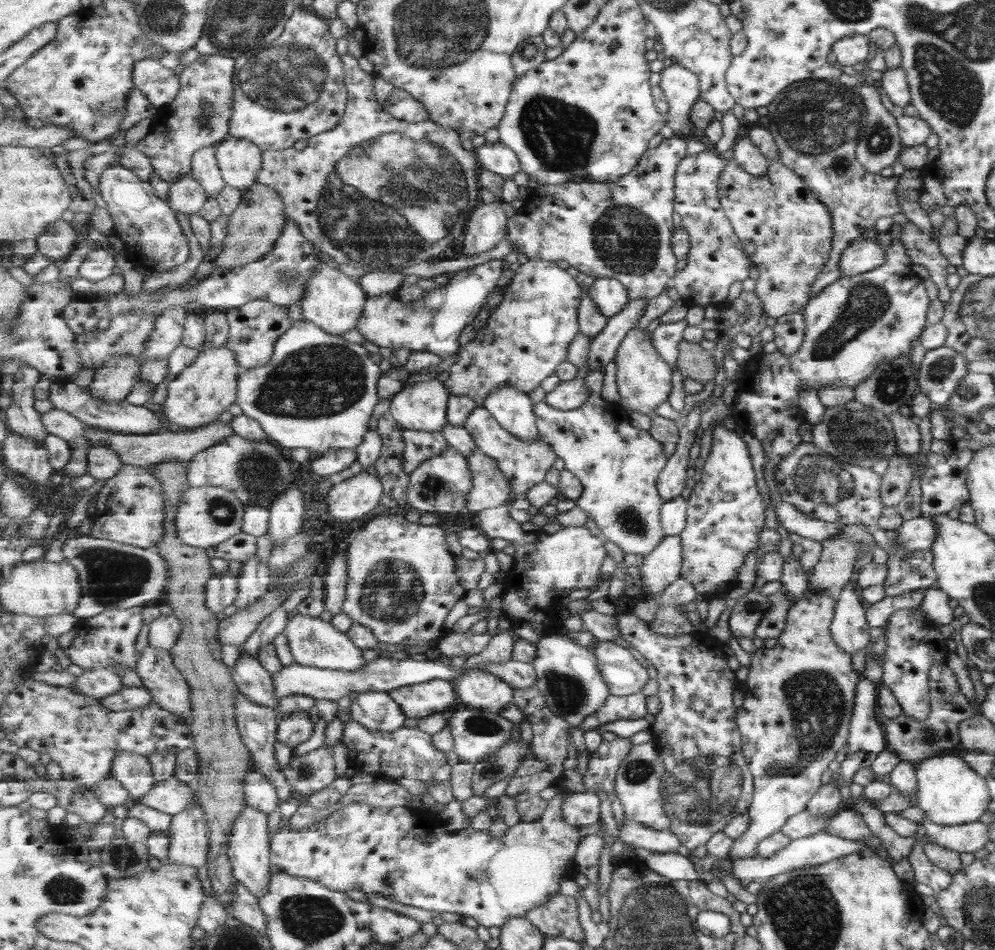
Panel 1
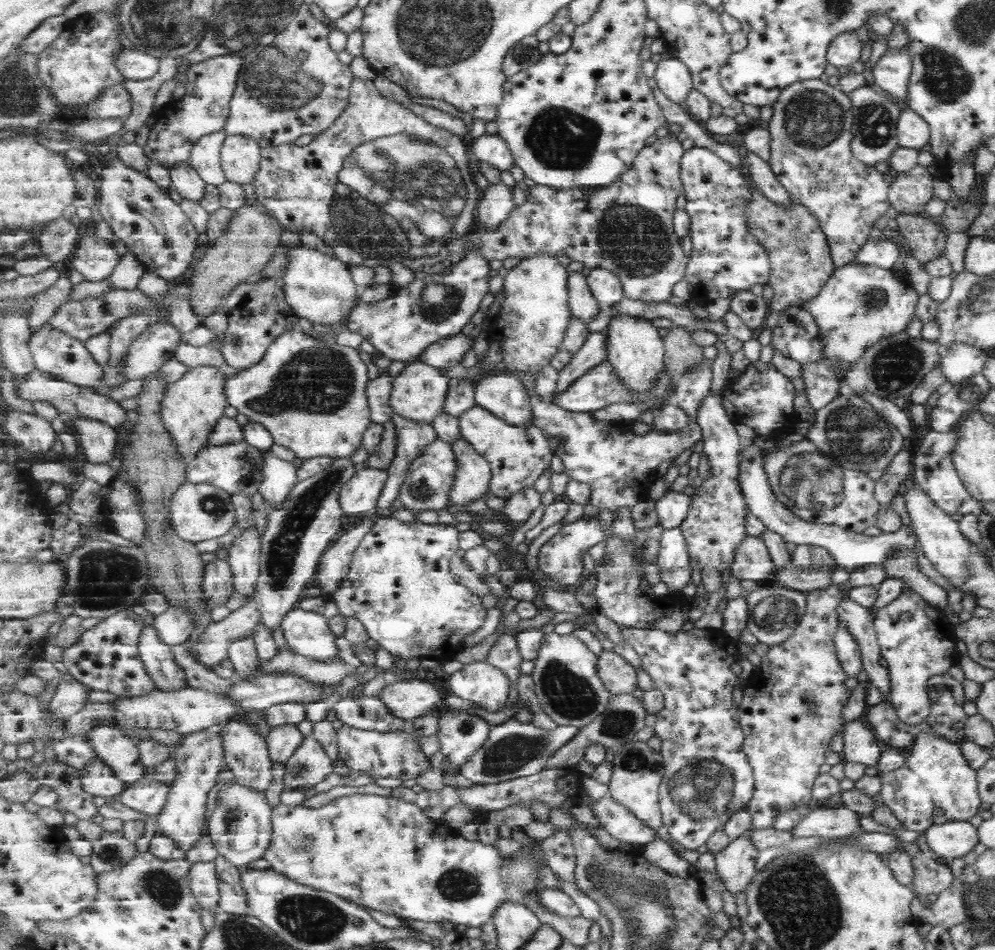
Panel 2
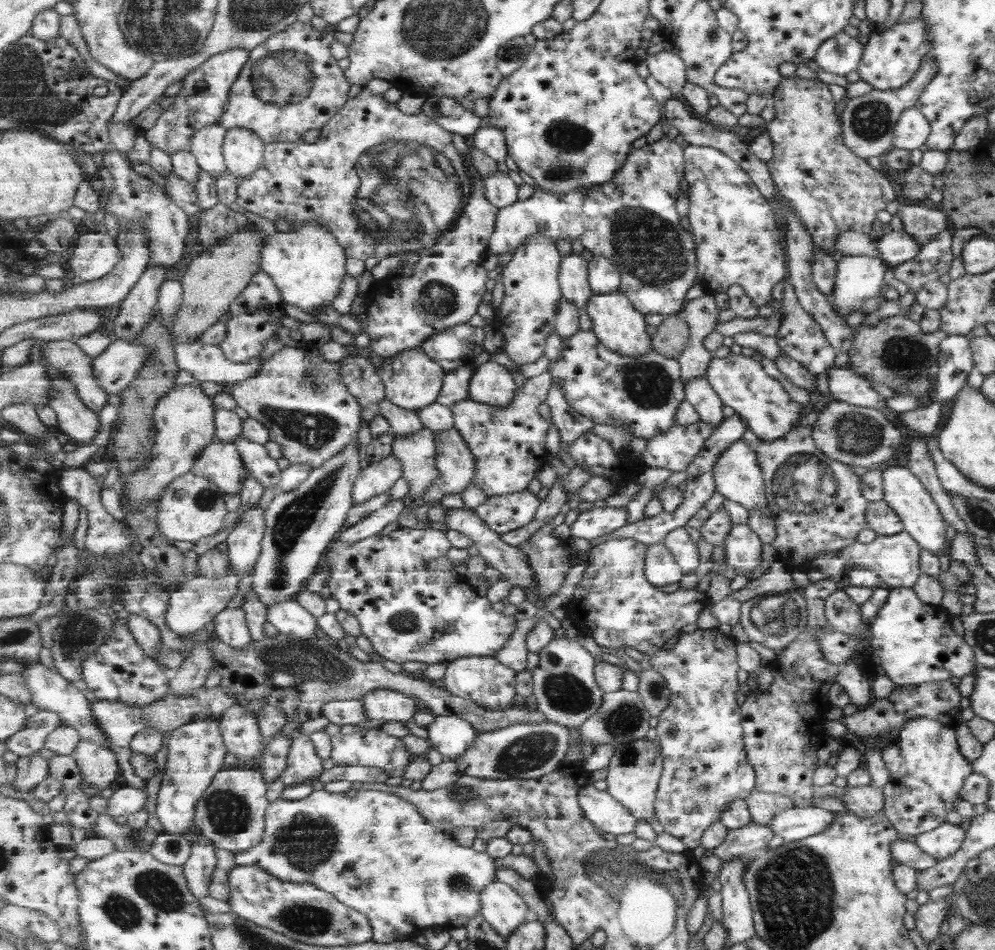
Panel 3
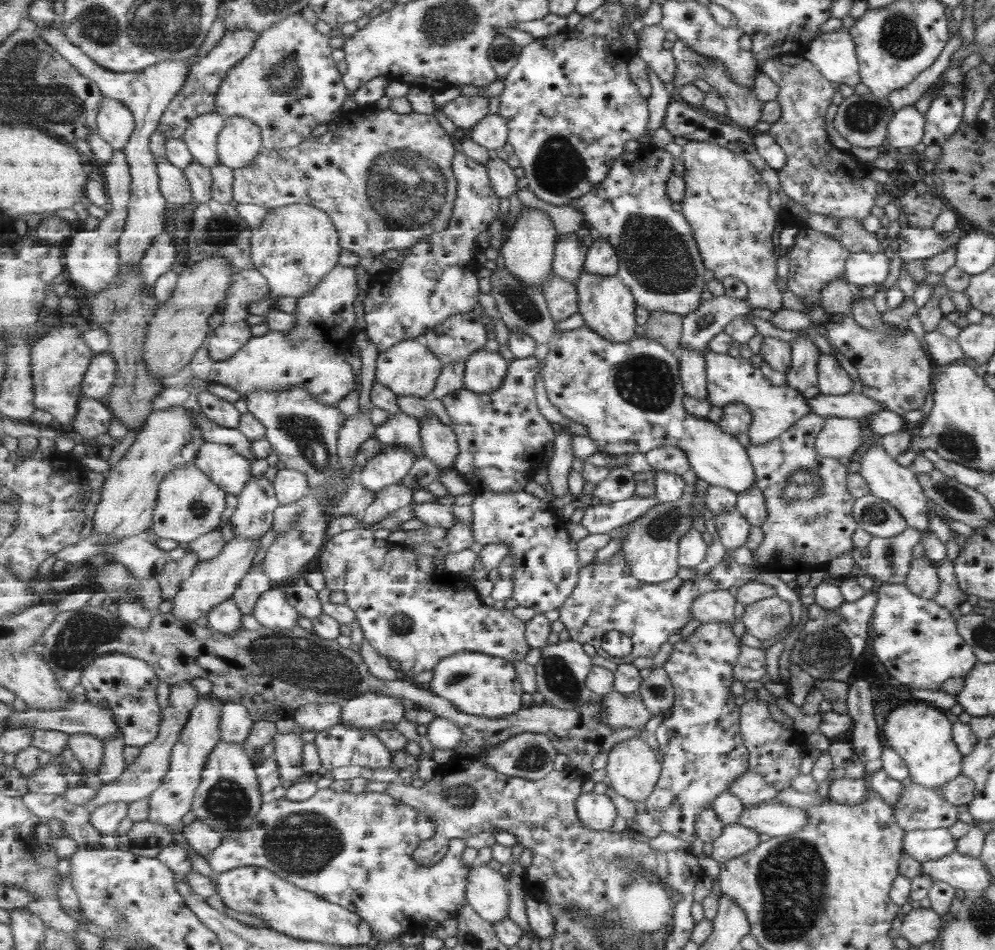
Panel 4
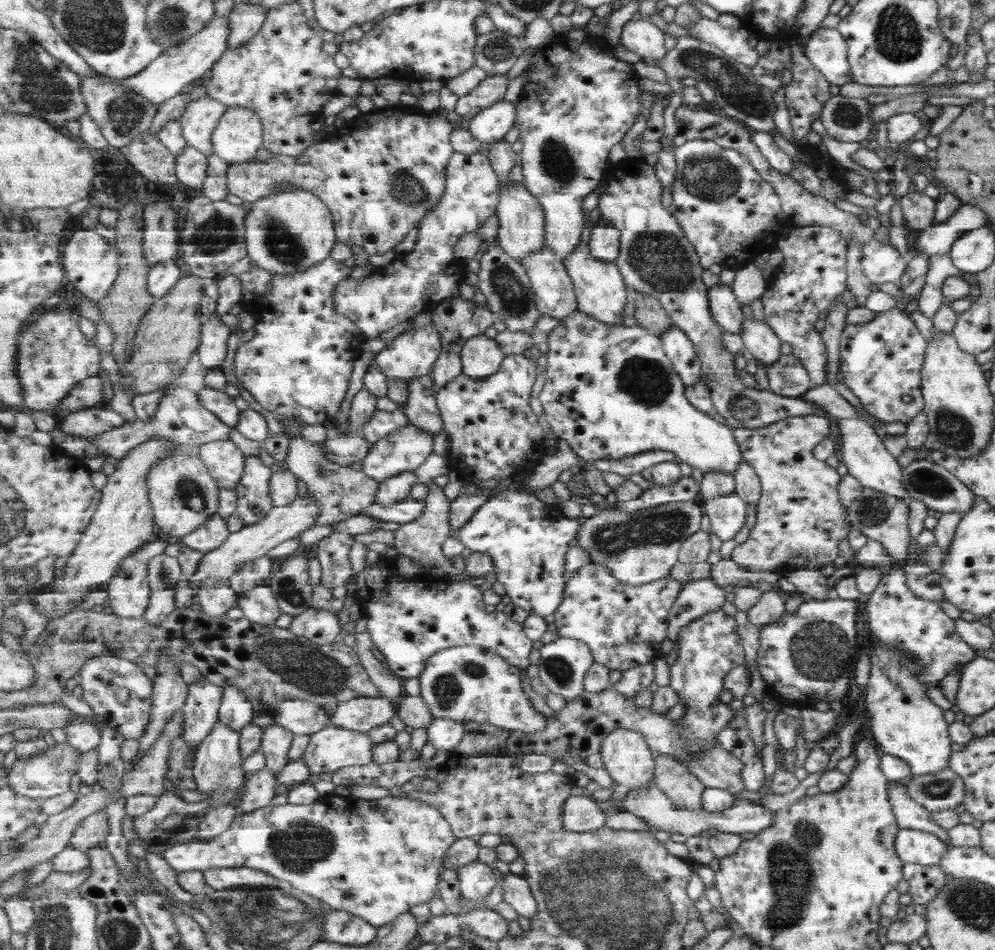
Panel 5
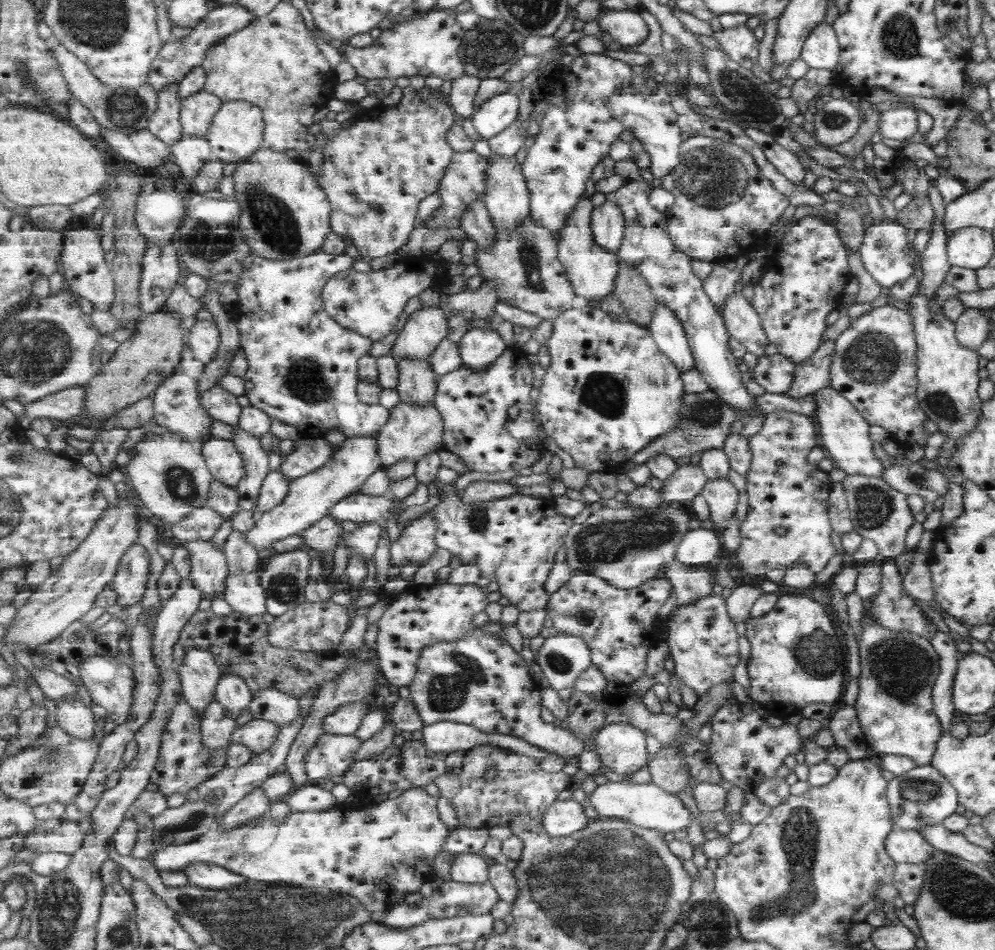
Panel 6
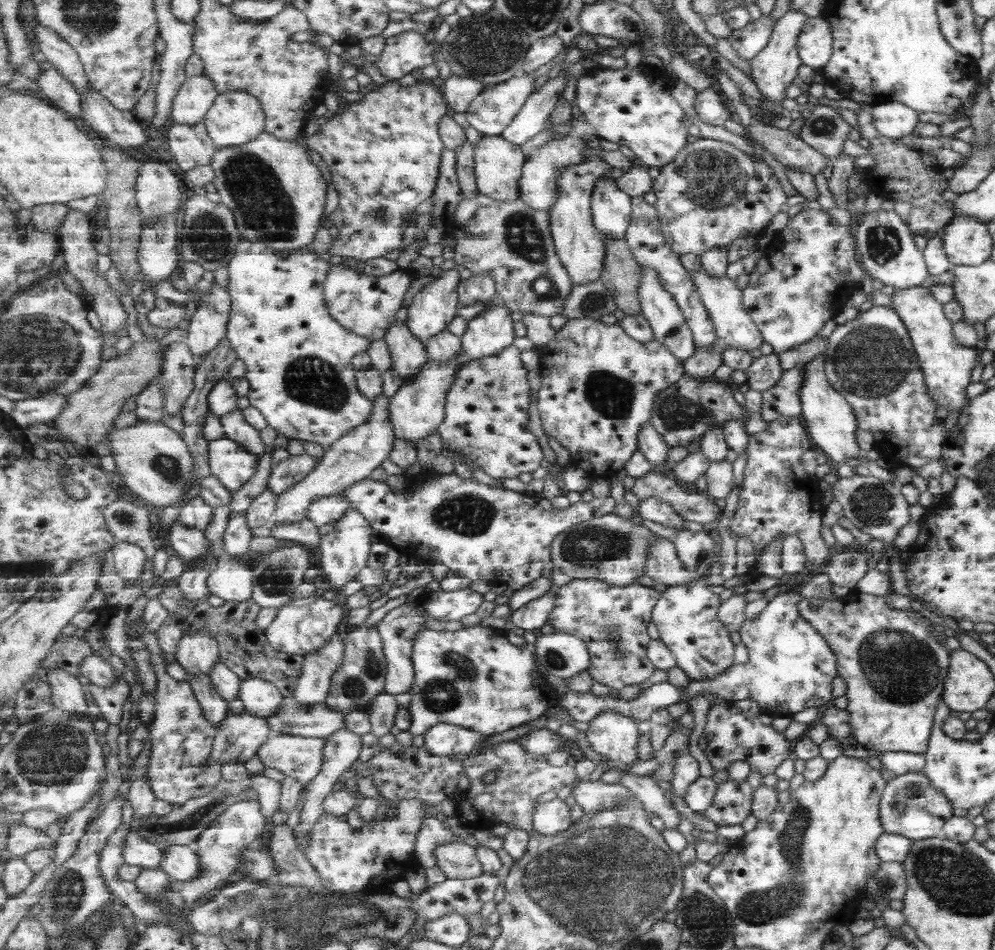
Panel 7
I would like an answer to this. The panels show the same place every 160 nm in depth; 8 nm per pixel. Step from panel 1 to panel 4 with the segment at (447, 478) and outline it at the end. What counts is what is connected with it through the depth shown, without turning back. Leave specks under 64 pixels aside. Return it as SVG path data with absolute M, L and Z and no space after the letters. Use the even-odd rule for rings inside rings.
M399 414L393 416L385 422L381 428L377 429L376 438L384 445L397 446L403 450L409 450L415 460L425 458L423 451L423 437L421 437L421 422L419 419Z

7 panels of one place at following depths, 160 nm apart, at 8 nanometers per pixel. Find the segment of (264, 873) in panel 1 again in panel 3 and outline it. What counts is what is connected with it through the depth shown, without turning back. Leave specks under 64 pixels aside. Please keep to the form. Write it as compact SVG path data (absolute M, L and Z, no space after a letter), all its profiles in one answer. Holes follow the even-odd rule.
M238 765L223 767L198 802L195 830L211 839L217 849L225 849L233 854L260 845L266 831L266 814L270 805L267 783L261 771Z

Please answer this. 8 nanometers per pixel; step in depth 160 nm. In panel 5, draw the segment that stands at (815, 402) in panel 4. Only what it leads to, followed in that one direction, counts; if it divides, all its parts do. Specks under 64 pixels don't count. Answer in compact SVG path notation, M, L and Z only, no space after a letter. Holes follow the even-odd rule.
M643 155L638 158L627 156L621 163L615 163L610 167L604 181L605 190L600 194L600 203L597 205L600 217L609 220L622 234L620 255L614 263L619 267L630 289L633 288L636 292L653 295L661 301L663 308L674 320L674 324L681 330L686 331L691 342L696 345L704 376L711 379L711 388L704 383L703 379L701 382L697 382L695 386L686 388L687 400L691 402L691 405L708 415L716 411L732 429L759 429L788 417L807 416L807 414L824 418L825 411L821 407L803 401L801 396L783 397L775 395L769 390L751 390L751 388L743 386L743 382L741 382L741 378L737 374L737 366L735 366L736 355L724 347L722 341L723 332L710 309L709 289L703 284L703 278L701 278L701 272L706 268L700 262L700 256L695 246L685 236L675 215L671 214L671 211L661 204L661 192L663 192L664 186L659 181L656 168L651 164L647 164Z

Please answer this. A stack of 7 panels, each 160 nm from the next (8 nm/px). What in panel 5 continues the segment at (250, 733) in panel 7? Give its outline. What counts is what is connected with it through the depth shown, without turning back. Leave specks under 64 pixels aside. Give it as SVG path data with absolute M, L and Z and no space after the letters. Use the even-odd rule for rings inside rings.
M276 722L264 728L259 751L265 755L266 768L271 772L278 774L282 768L290 763L287 761L287 754L289 754L289 748L293 744L293 738L295 738L294 732Z

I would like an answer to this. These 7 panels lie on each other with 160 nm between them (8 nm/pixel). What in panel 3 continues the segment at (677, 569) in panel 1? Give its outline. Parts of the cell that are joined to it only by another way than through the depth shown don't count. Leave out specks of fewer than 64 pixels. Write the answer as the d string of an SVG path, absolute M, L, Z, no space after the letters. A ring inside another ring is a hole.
M685 528L673 530L664 538L664 543L666 544L665 548L674 554L684 574L694 573L699 568L699 564L701 564L699 550Z

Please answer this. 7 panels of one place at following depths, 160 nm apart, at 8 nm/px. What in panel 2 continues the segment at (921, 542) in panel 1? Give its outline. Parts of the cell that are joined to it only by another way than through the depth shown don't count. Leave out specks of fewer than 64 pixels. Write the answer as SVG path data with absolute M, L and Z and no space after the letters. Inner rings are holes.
M743 446L740 466L740 485L742 493L745 495L749 511L755 517L759 518L766 530L779 535L785 542L793 544L812 544L825 548L835 561L839 569L847 572L868 564L879 564L893 552L899 549L911 549L917 544L916 536L913 535L911 527L901 527L895 532L881 533L877 536L866 536L861 533L855 533L846 529L841 529L836 525L821 525L818 523L805 522L793 515L782 502L779 502L773 491L770 489L769 480L766 478L764 451L757 446Z

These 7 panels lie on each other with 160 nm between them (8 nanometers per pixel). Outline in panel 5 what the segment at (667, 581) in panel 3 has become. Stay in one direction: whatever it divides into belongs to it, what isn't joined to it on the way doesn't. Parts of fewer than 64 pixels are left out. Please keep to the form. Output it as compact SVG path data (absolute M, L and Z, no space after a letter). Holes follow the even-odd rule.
M701 500L670 502L633 514L601 510L582 524L577 544L589 551L591 563L611 569L623 584L639 586L671 574L671 568L680 561L681 547L691 535L701 531L704 519Z

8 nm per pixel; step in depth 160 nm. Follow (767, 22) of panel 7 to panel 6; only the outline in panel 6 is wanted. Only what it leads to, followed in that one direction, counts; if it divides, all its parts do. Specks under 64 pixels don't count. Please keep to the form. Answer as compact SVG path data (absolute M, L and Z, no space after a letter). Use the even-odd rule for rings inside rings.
M745 24L725 28L725 30L721 28L721 30L713 32L712 38L743 68L753 69L758 66L760 42L757 42L753 30L749 30Z

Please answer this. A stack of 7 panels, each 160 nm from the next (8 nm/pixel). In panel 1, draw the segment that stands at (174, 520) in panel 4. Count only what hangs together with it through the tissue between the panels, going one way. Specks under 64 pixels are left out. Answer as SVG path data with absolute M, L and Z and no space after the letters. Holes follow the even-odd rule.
M222 486L191 487L183 495L177 528L179 536L189 546L209 549L243 532L245 505L232 491Z

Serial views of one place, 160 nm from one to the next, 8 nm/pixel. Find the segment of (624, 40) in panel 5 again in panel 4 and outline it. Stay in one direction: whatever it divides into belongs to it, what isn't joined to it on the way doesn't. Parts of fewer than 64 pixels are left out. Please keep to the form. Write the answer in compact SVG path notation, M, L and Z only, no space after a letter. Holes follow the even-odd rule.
M661 24L644 26L638 34L641 38L637 54L651 67L664 82L675 83L678 62L673 54L673 49L665 50L663 40L667 32Z

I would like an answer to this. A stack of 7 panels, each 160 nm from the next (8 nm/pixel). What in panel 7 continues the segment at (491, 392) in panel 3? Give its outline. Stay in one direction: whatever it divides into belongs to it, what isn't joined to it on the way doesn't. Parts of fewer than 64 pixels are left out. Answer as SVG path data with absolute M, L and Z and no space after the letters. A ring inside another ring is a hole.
M491 301L488 309L468 322L462 350L469 359L495 356L513 344L515 324L512 310L503 301Z

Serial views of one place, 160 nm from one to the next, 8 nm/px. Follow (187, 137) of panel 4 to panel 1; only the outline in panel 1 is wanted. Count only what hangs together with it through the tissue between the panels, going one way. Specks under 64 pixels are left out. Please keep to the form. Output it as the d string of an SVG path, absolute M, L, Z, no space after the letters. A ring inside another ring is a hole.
M205 147L194 154L191 173L210 197L217 197L228 186L219 166L216 147Z

